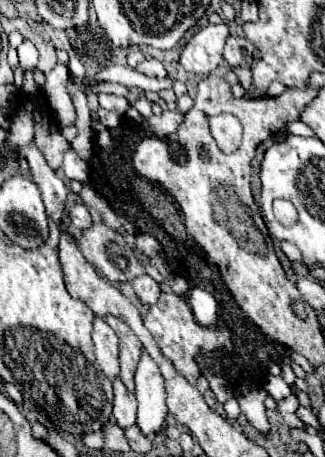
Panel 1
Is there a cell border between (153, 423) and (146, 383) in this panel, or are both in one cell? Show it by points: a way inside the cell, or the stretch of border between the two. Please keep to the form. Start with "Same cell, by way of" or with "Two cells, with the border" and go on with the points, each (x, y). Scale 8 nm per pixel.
Same cell, by way of (147, 403)

